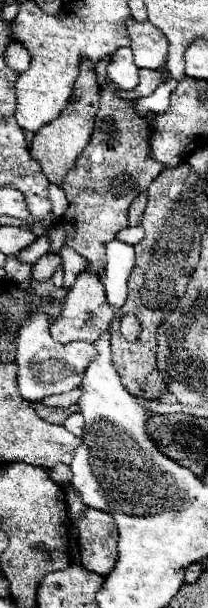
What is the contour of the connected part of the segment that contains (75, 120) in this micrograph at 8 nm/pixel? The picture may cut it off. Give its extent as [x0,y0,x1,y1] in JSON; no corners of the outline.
[30,61,100,185]

